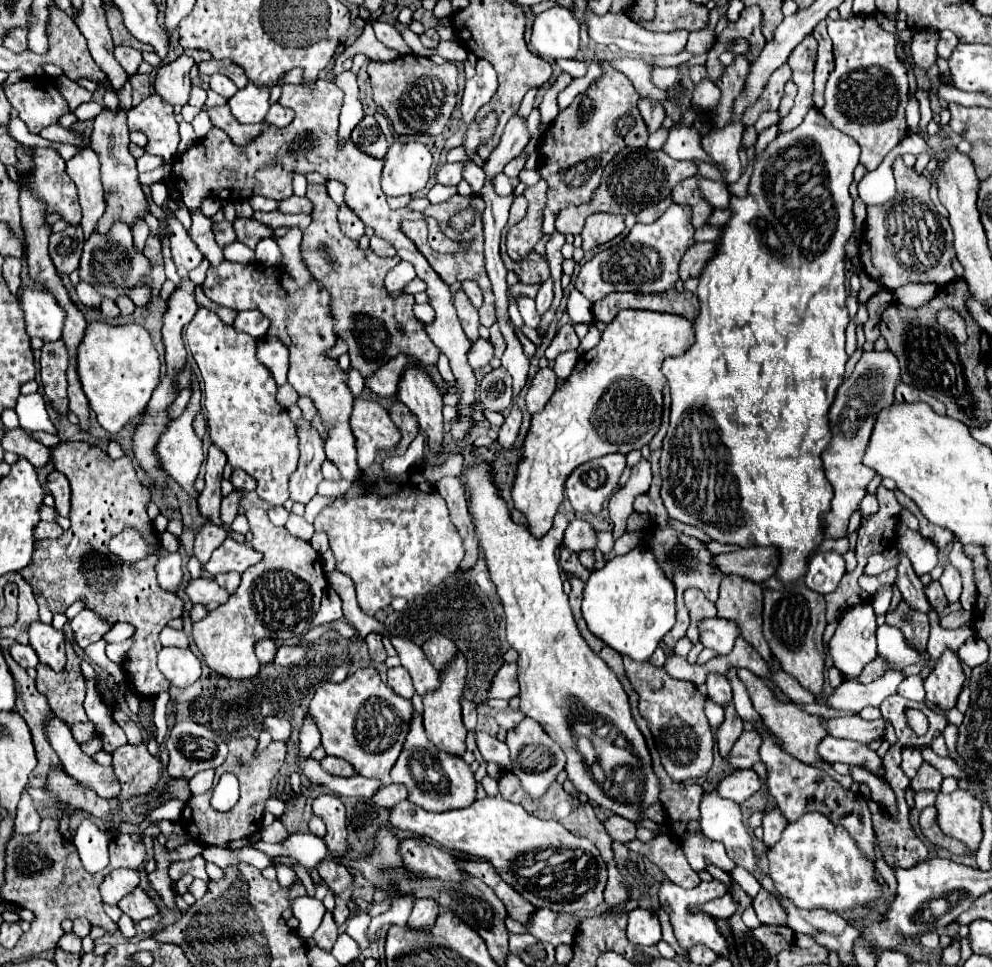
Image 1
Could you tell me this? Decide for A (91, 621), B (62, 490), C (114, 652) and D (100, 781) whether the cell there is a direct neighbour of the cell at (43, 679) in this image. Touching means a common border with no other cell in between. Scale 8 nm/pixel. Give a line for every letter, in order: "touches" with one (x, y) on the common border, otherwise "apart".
A: apart
B: apart
C: apart
D: touches (67, 725)

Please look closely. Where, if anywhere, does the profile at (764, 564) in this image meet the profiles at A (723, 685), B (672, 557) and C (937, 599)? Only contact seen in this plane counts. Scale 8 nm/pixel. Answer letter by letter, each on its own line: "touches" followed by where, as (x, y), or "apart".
A: apart
B: touches (715, 569)
C: apart

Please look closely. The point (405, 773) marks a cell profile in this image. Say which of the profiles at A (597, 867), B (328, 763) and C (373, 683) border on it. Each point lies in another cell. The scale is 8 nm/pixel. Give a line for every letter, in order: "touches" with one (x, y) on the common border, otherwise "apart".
A: touches (436, 811)
B: apart
C: touches (402, 748)

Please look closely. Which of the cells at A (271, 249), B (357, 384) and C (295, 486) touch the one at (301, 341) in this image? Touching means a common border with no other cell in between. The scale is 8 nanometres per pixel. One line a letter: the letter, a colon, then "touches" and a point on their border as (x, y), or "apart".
A: touches (267, 266)
B: touches (347, 384)
C: touches (323, 447)

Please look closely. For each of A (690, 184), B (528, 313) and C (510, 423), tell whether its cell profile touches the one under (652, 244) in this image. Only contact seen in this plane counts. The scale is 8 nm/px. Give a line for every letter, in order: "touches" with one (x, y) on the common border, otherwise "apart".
A: touches (689, 209)
B: apart
C: apart

